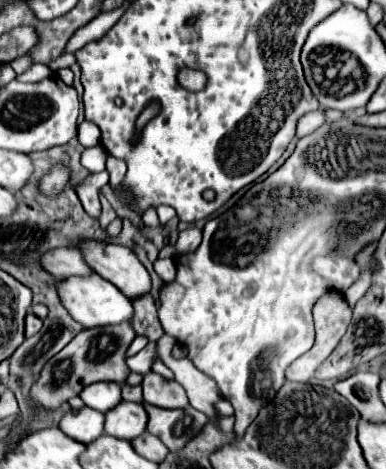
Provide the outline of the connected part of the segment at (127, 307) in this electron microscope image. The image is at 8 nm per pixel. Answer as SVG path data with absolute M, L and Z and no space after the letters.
M98 274L70 276L68 280L60 280L56 284L56 290L58 290L62 306L84 328L120 324L120 322L126 322L126 320L132 318L132 302L130 302L130 298L126 298L114 284L100 278Z

